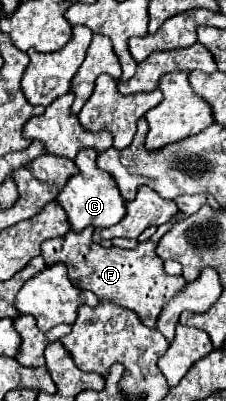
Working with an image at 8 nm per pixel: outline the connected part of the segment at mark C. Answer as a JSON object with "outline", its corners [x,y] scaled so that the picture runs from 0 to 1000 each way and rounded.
{"outline":[[[367,372],[332,392],[332,411],[341,411],[350,431],[296,451],[296,461],[279,466],[279,476],[252,491],[252,506],[296,531],[296,551],[332,581],[350,581],[376,566],[412,566],[412,571],[500,566],[553,541],[553,501],[527,486],[509,451],[482,441],[482,431],[429,421],[420,397],[429,397],[420,372]]]}

